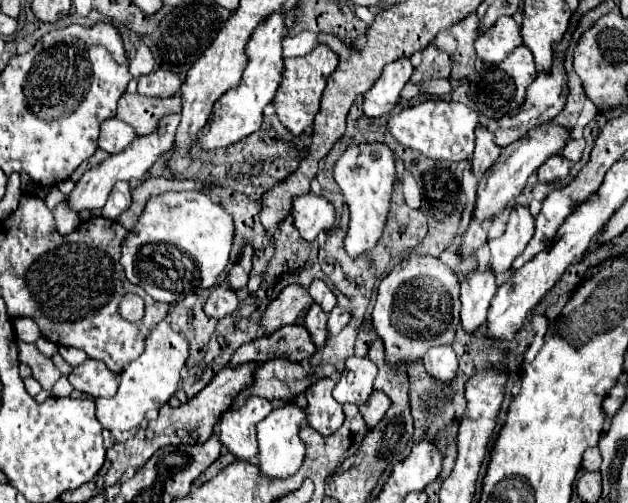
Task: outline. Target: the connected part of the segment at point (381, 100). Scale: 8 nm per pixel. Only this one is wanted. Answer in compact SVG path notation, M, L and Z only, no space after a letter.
M398 58L388 66L384 66L380 78L364 94L364 104L362 104L364 114L370 118L378 118L390 112L400 100L400 90L406 86L412 72L414 68L408 58Z

